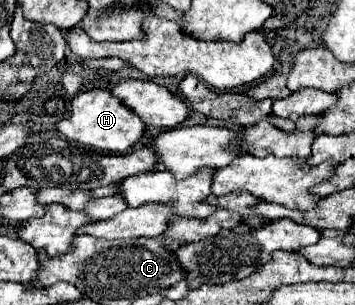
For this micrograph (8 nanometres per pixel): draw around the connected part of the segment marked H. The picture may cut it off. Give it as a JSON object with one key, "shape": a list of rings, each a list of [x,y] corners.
{"shape":[[[91,88],[91,90],[79,92],[71,100],[71,116],[69,118],[63,118],[57,124],[57,130],[69,142],[77,142],[77,144],[81,144],[85,148],[93,148],[93,150],[99,150],[99,152],[125,154],[143,136],[145,122],[137,114],[133,114],[131,110],[127,110],[127,106],[121,104],[109,90]]]}

